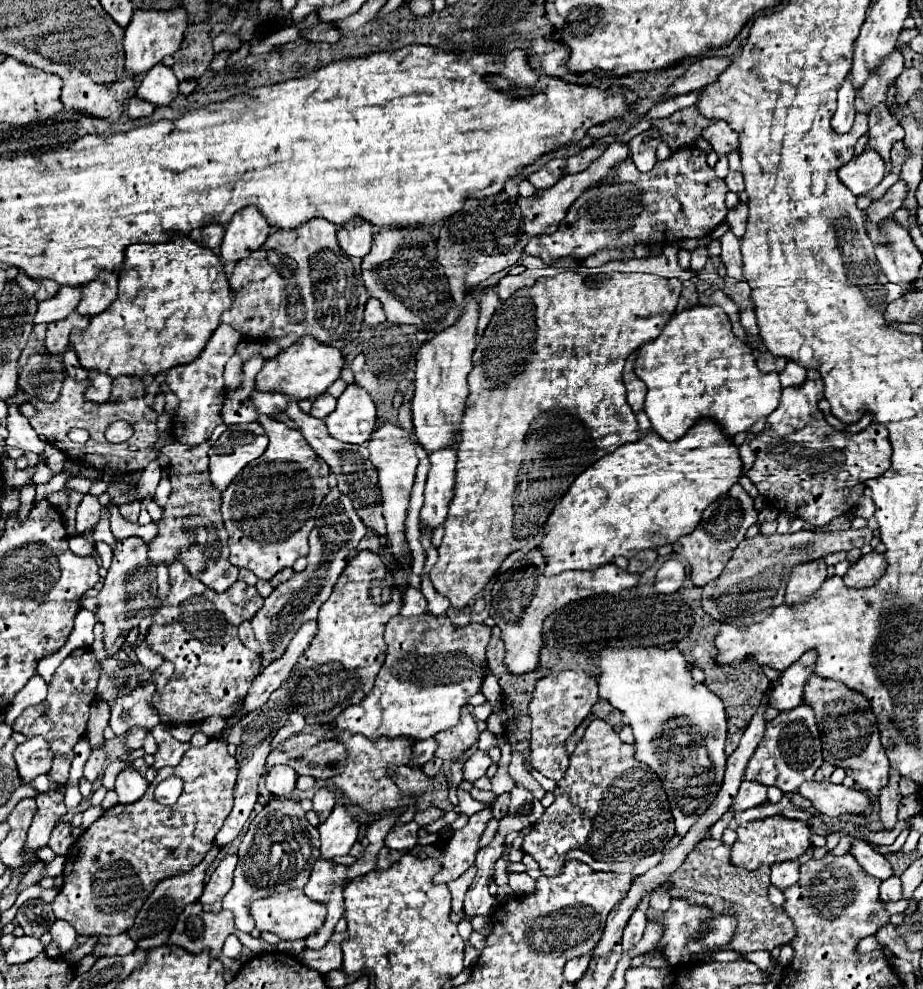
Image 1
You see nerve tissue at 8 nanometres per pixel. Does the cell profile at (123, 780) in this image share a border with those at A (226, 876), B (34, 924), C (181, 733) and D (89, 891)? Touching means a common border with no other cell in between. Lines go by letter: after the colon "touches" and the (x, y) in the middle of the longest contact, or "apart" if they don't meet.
A: apart
B: apart
C: apart
D: touches (137, 799)

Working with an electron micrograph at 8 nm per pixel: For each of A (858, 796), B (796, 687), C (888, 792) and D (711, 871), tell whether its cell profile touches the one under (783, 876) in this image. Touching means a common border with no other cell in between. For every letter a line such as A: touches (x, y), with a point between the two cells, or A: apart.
A: apart
B: apart
C: apart
D: touches (769, 875)

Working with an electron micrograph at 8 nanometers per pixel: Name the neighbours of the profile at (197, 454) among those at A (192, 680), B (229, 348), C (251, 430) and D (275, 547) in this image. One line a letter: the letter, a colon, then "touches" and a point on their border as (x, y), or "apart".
A: touches (199, 579)
B: touches (192, 444)
C: touches (208, 470)
D: touches (227, 533)

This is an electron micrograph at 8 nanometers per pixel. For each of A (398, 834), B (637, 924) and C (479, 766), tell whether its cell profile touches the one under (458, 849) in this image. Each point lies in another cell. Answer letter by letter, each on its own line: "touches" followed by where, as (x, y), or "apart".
A: apart
B: apart
C: apart

